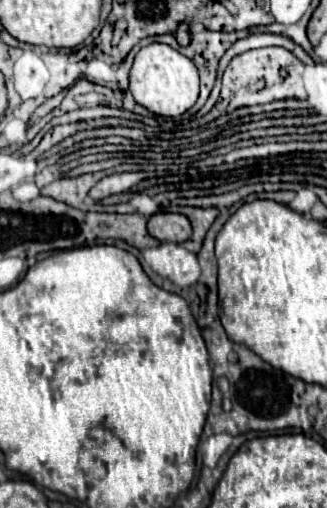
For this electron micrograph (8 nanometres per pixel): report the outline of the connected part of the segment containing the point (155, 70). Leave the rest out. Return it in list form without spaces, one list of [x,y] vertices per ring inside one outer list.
[[[155,42],[141,48],[135,56],[129,80],[129,90],[133,92],[137,104],[145,106],[149,112],[157,116],[181,116],[197,102],[199,96],[199,72],[193,60],[189,60],[187,56],[183,56],[167,44]]]

